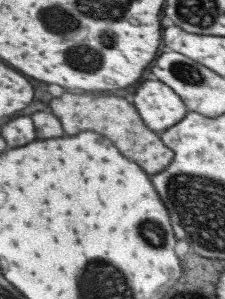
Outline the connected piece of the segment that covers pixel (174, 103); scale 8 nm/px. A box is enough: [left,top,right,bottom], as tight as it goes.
[132,80,186,132]

